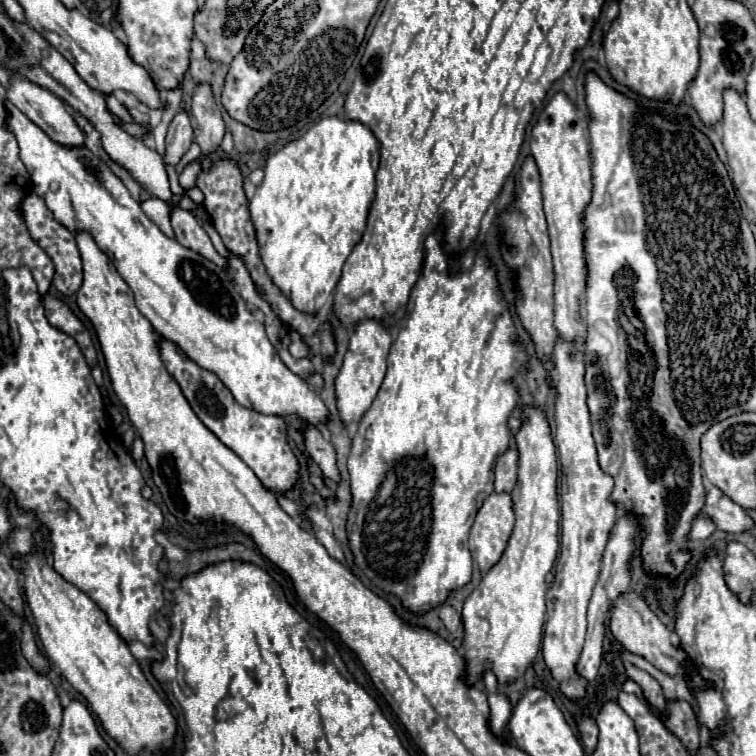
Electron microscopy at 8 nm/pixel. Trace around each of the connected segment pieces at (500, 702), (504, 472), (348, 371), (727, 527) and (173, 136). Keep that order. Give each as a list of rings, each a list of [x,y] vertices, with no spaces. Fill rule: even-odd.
[[[492,673],[484,675],[484,687],[488,691],[488,703],[490,703],[490,713],[492,713],[490,727],[498,737],[508,739],[506,725],[508,725],[508,719],[512,713],[512,705],[508,701],[508,697],[498,691],[498,683],[496,683],[496,677]]]
[[[508,449],[494,467],[494,491],[496,493],[512,493],[518,475],[518,453],[516,449]]]
[[[368,319],[368,321],[360,321],[356,325],[354,335],[350,337],[350,343],[348,343],[348,351],[344,355],[342,369],[334,379],[336,407],[340,413],[340,419],[346,427],[354,421],[360,421],[362,415],[370,409],[370,405],[382,385],[384,373],[386,373],[386,357],[388,357],[390,345],[392,345],[392,337],[380,323]]]
[[[716,487],[708,489],[706,505],[704,505],[702,513],[712,517],[720,531],[742,533],[742,531],[750,531],[754,527],[752,517],[740,505],[736,505],[728,495],[720,493],[720,489],[716,489]]]
[[[178,111],[176,117],[172,119],[170,127],[168,127],[164,161],[168,165],[176,165],[180,161],[180,157],[192,145],[192,139],[194,139],[194,131],[192,131],[192,123],[190,123],[190,113],[188,111]]]

